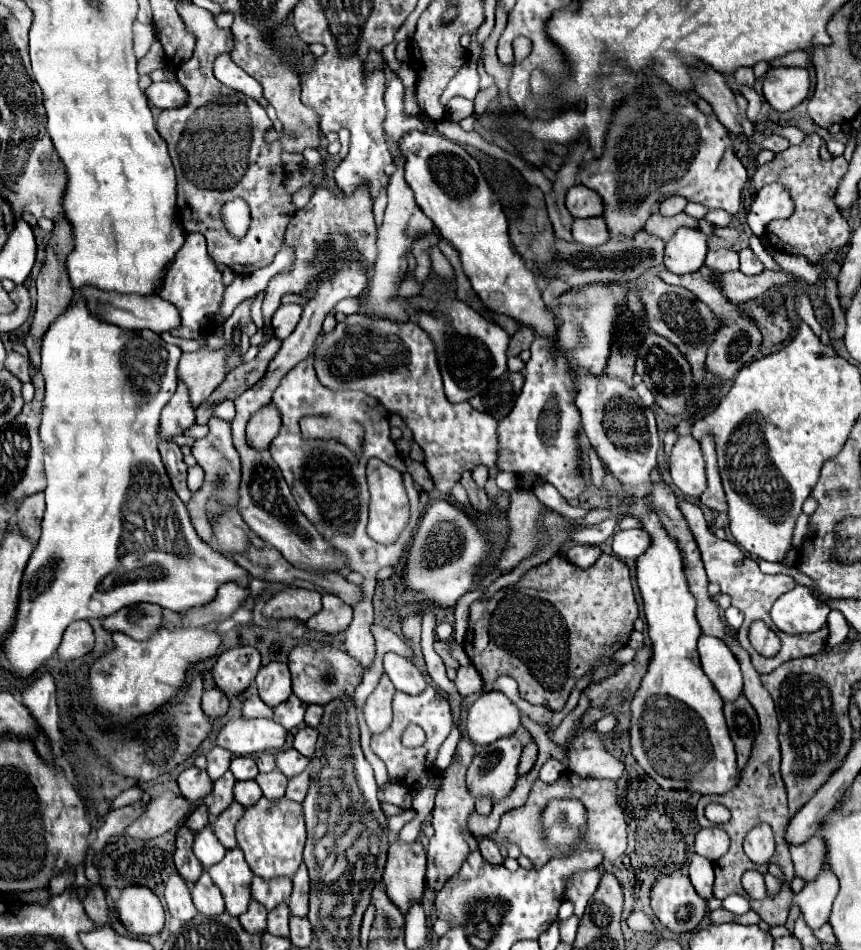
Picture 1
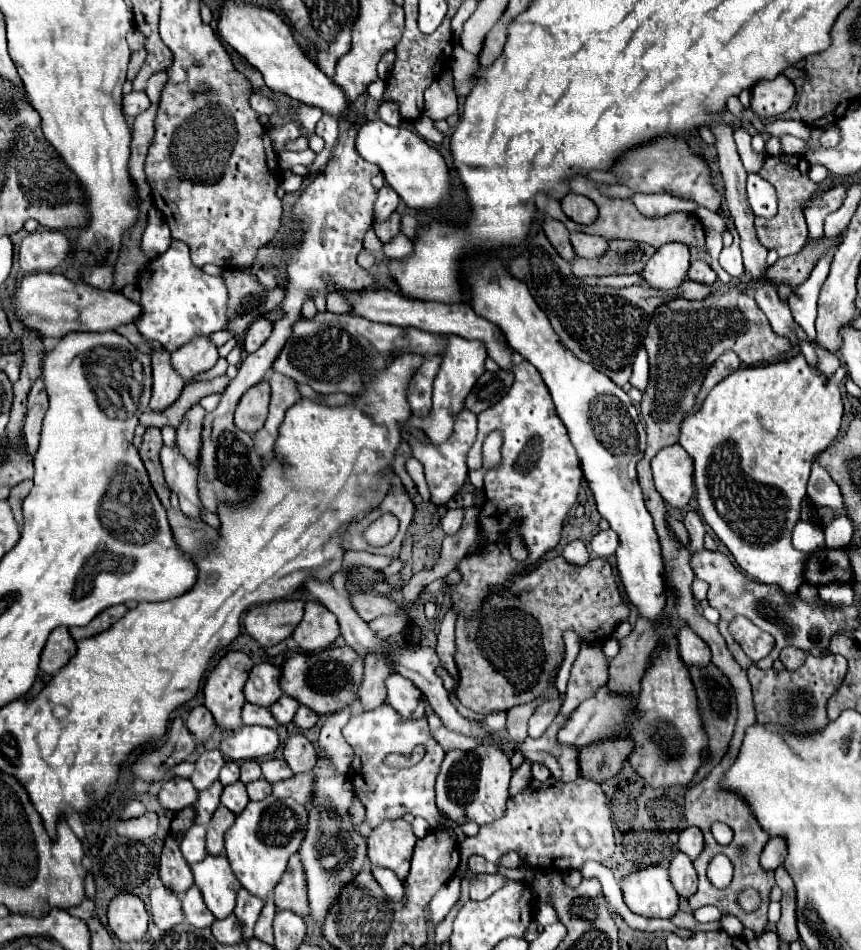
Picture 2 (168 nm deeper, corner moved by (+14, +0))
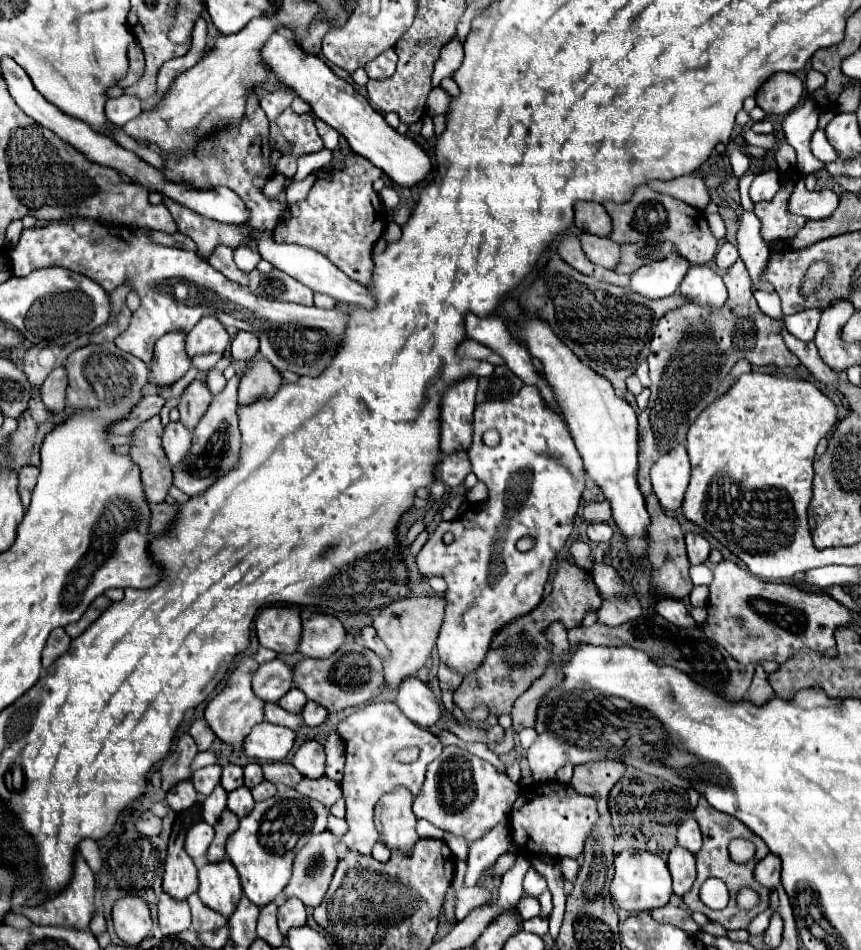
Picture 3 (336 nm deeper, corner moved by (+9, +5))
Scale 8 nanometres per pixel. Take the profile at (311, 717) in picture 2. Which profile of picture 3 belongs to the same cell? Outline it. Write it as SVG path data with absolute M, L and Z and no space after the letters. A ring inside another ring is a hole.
M307 701L307 705L301 711L301 717L305 719L305 725L309 725L309 727L321 725L327 719L327 715L329 715L329 711L315 701Z

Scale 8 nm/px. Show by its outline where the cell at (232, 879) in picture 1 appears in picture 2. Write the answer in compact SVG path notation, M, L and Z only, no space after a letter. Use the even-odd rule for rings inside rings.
M206 856L202 862L192 866L192 874L194 884L200 888L210 912L218 920L230 916L240 884L226 856Z

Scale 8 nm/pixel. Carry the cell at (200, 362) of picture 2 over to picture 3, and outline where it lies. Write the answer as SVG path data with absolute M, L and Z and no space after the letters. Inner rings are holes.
M203 317L187 335L189 357L199 353L223 353L229 345L229 333L215 317Z

